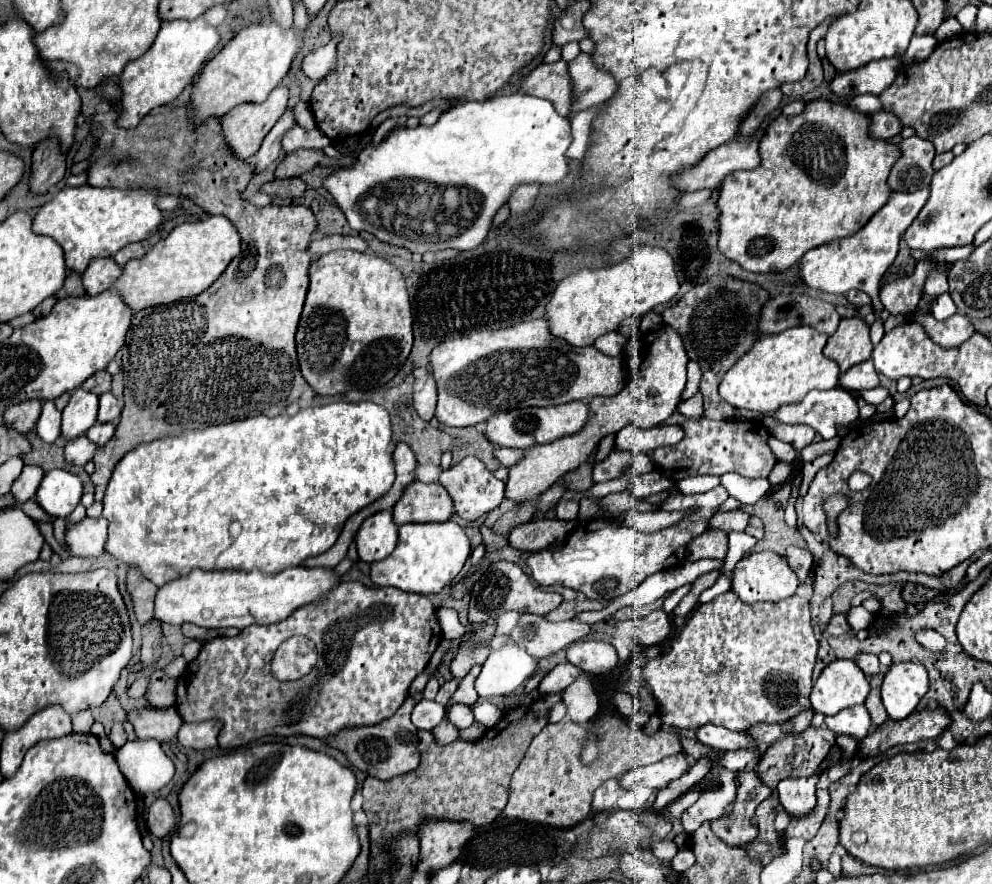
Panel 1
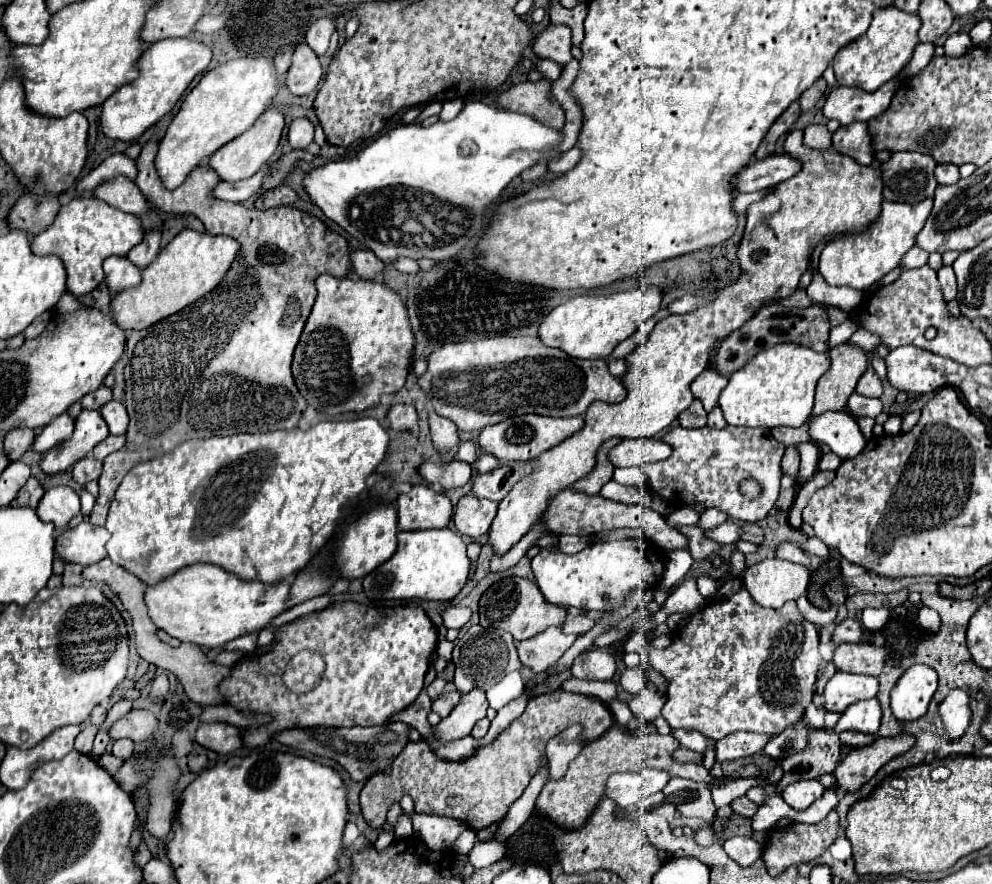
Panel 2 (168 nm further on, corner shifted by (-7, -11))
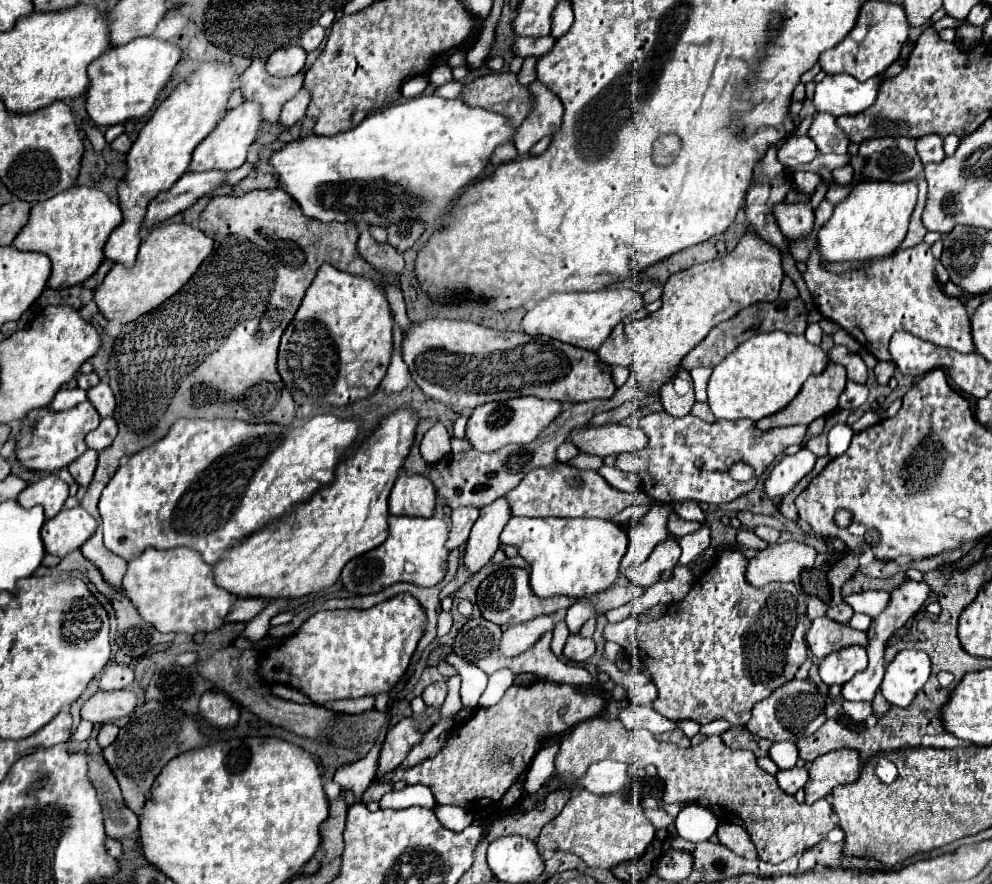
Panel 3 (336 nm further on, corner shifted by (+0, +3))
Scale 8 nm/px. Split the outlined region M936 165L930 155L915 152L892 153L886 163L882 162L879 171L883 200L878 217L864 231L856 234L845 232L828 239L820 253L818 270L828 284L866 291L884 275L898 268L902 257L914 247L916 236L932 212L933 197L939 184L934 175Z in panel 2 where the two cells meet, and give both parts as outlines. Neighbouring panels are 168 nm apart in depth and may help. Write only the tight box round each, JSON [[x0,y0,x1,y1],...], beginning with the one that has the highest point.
[[880,152,936,203],[819,198,933,291]]

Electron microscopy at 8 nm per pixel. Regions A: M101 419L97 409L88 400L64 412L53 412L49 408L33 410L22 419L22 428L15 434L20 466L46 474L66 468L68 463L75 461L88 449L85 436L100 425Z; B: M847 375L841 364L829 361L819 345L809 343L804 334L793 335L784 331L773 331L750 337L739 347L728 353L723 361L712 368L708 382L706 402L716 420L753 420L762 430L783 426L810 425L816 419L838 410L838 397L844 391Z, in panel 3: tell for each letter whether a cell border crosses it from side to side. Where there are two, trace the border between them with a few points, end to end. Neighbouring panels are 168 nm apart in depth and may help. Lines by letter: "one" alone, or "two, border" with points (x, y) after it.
A: one
B: two, border (829, 361), (821, 371), (811, 374), (804, 381), (797, 394), (784, 408), (756, 421)

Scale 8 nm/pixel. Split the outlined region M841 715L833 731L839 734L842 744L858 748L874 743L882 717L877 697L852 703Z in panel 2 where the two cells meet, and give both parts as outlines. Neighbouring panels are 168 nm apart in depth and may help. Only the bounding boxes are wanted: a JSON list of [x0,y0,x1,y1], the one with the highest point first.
[[833,697,882,734],[839,730,877,748]]

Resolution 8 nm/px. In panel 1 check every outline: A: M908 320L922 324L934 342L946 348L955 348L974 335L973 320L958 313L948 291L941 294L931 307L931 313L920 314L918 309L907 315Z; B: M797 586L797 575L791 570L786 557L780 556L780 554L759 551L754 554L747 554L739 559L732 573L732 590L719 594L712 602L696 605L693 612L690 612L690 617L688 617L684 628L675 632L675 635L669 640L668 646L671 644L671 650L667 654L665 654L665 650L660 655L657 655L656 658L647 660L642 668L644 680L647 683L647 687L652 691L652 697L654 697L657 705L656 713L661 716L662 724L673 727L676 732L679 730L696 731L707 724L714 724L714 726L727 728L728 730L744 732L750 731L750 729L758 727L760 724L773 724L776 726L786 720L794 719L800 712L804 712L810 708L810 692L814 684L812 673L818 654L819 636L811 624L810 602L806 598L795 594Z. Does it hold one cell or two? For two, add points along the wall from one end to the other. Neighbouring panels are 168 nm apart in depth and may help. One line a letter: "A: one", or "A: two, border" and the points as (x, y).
A: two, border (929, 313), (937, 320), (943, 320), (955, 312), (957, 313)
B: two, border (731, 590), (747, 603), (777, 601), (784, 597), (795, 595)

